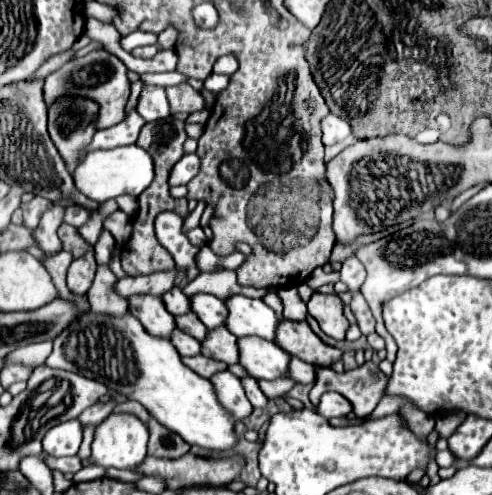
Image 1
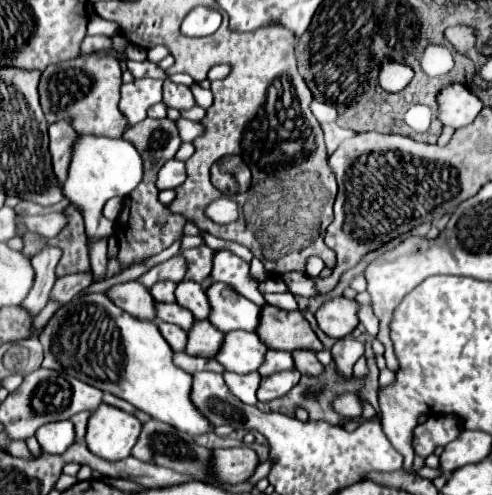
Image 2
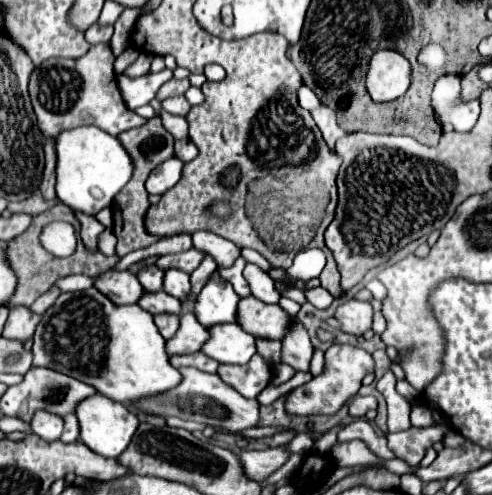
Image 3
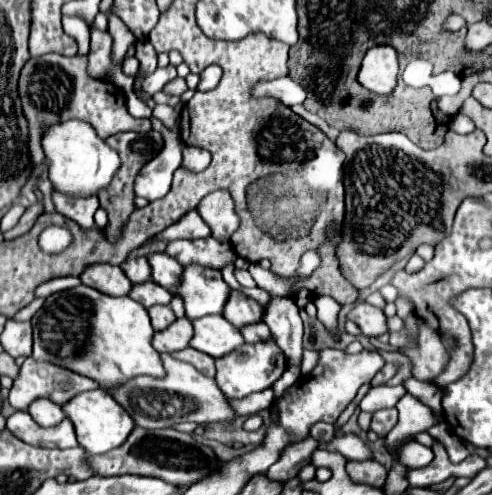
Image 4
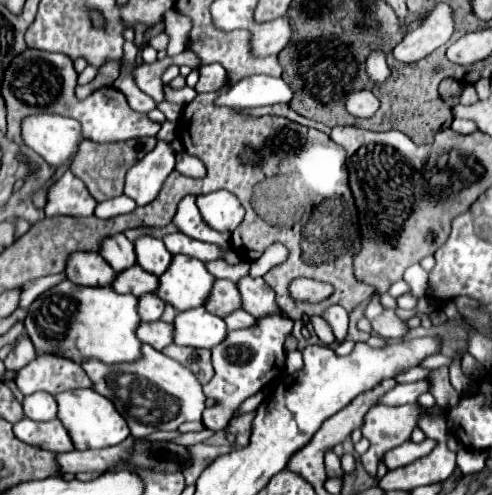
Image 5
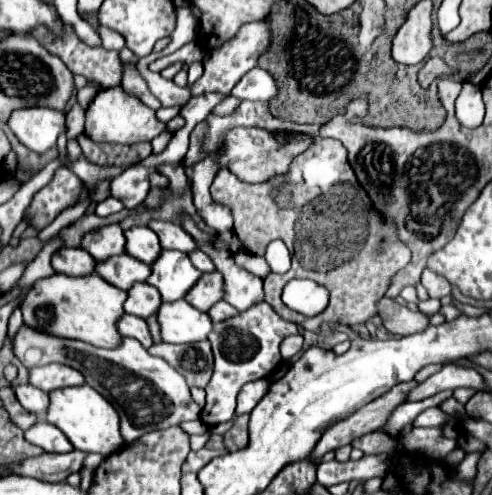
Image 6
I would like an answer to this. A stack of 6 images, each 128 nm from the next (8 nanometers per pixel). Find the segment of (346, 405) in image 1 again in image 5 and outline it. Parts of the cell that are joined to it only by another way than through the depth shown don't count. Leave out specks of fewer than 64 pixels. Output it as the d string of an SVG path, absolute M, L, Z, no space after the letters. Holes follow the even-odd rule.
M426 380L414 382L414 384L396 384L390 392L386 392L378 404L386 404L386 406L402 406L402 404L414 404L416 398L428 390Z

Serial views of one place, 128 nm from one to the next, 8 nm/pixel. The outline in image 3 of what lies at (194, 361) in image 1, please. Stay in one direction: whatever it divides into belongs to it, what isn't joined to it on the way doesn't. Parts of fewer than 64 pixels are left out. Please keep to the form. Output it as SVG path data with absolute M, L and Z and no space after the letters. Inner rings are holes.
M196 352L196 354L188 354L188 356L170 356L170 364L174 368L182 368L182 366L196 366L198 370L204 370L204 372L216 372L218 368L218 362L208 358L206 354L202 352Z

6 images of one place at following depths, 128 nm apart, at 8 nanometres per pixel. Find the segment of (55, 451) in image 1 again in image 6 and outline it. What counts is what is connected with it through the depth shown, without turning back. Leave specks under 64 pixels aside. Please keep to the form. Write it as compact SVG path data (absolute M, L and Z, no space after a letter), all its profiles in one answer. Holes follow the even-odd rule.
M20 384L14 392L16 392L16 398L20 400L20 404L22 404L28 412L32 412L32 414L36 414L36 416L44 416L44 414L46 414L48 402L50 402L46 392L38 390L38 388L30 386L30 384Z

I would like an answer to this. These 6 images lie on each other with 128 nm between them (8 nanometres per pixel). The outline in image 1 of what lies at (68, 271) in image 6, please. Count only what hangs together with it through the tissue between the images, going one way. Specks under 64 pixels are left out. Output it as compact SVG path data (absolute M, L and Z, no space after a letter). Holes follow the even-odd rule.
M132 296L128 302L130 302L132 316L136 316L152 336L170 338L172 332L178 328L176 318L164 308L162 298L156 298L156 296Z

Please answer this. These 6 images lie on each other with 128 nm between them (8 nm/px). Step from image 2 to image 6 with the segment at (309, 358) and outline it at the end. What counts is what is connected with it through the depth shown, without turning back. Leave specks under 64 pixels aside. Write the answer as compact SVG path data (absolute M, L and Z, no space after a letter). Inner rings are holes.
M184 218L184 230L196 238L198 246L202 252L206 252L212 262L216 264L216 270L222 272L224 276L224 284L226 284L226 296L224 300L230 302L234 308L238 308L240 312L248 310L252 304L262 302L264 300L264 288L262 288L262 278L246 272L244 268L236 266L232 260L230 252L224 250L214 250L212 248L212 238L210 234L200 232L194 222L190 218Z

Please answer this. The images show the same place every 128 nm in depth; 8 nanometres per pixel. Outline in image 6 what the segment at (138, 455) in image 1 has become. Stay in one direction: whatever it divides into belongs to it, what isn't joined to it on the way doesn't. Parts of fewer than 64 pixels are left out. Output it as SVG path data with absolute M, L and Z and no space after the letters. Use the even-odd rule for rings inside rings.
M88 384L50 392L50 406L46 410L46 420L56 428L60 428L68 436L72 446L82 452L98 452L102 456L110 456L124 442L124 438L120 436L120 418L114 412L114 406Z

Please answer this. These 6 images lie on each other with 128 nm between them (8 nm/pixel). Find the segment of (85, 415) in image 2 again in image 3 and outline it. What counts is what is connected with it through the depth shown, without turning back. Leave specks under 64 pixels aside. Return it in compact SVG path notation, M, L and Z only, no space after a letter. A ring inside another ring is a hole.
M68 414L64 416L64 434L62 434L62 442L76 442L80 436L80 424L76 414Z

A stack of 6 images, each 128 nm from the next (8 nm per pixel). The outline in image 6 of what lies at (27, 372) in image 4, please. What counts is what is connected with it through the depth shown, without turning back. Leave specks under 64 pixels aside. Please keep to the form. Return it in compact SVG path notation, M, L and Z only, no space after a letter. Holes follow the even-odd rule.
M48 364L28 370L28 382L44 392L54 392L68 386L82 386L84 376L64 364Z

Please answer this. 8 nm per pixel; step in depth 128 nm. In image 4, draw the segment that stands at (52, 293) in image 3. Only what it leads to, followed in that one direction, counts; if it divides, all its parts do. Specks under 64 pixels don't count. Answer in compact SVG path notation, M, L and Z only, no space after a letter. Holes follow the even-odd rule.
M36 298L36 300L30 302L26 308L22 308L22 310L14 316L14 320L30 320L30 318L42 308L42 304L44 304L44 298Z

